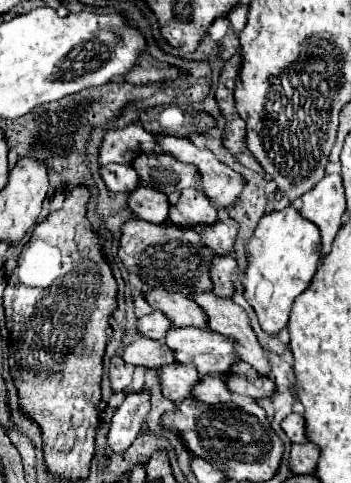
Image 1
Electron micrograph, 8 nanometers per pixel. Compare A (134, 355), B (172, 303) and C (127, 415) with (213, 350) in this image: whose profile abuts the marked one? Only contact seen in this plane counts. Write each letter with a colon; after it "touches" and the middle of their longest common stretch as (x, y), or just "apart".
A: touches (170, 351)
B: touches (191, 326)
C: apart

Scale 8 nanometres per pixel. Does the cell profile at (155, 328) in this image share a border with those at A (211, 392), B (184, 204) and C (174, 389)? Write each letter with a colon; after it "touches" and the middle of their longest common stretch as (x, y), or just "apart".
A: apart
B: apart
C: apart

